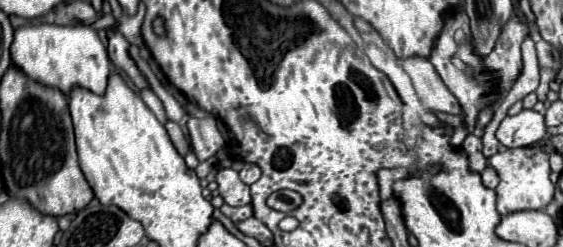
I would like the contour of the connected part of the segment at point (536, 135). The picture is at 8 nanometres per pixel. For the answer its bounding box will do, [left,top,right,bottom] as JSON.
[497,110,547,148]

